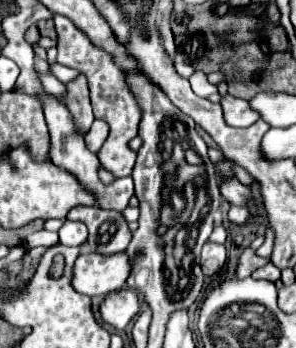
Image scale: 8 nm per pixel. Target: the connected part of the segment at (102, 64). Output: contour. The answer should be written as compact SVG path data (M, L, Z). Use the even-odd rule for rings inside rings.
M55 16L55 28L57 28L57 34L59 34L57 62L67 66L67 68L77 68L87 76L89 88L91 88L91 104L93 104L95 118L105 120L111 128L109 138L105 140L105 144L97 152L97 158L101 160L101 166L105 166L117 178L129 176L133 166L135 166L135 158L137 158L137 154L129 148L129 142L137 136L139 120L141 120L141 108L139 108L139 104L137 104L137 100L135 100L135 96L133 96L133 92L127 84L125 70L117 68L113 58L105 50L93 46L91 40L81 30L73 30L73 22L69 18Z

